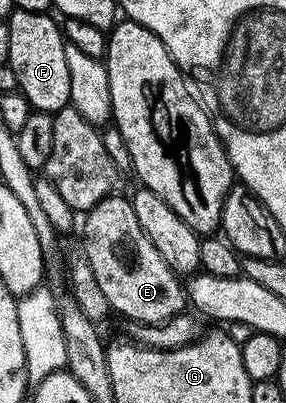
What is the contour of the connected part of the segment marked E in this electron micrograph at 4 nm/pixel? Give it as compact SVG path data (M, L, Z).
M108 196L93 206L84 219L84 258L111 311L116 310L134 324L162 324L185 311L185 287L148 241L129 197Z

